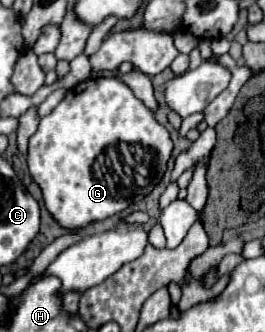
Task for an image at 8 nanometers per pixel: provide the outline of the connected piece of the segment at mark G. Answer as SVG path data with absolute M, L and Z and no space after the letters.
M91 77L87 81L81 81L77 83L75 87L71 87L65 95L65 99L49 113L41 119L39 123L39 129L37 133L29 139L29 151L27 151L27 165L29 165L29 173L33 177L33 181L41 187L43 191L43 197L45 197L45 207L49 209L49 213L55 217L55 221L59 221L61 227L65 229L81 229L85 225L89 225L91 221L101 221L105 217L111 217L119 211L123 211L125 207L129 207L131 203L137 203L141 201L145 195L149 195L153 191L153 187L161 181L165 169L167 169L167 161L169 161L169 155L171 155L171 149L173 149L173 141L169 137L169 131L157 123L155 115L133 95L133 91L117 77Z

